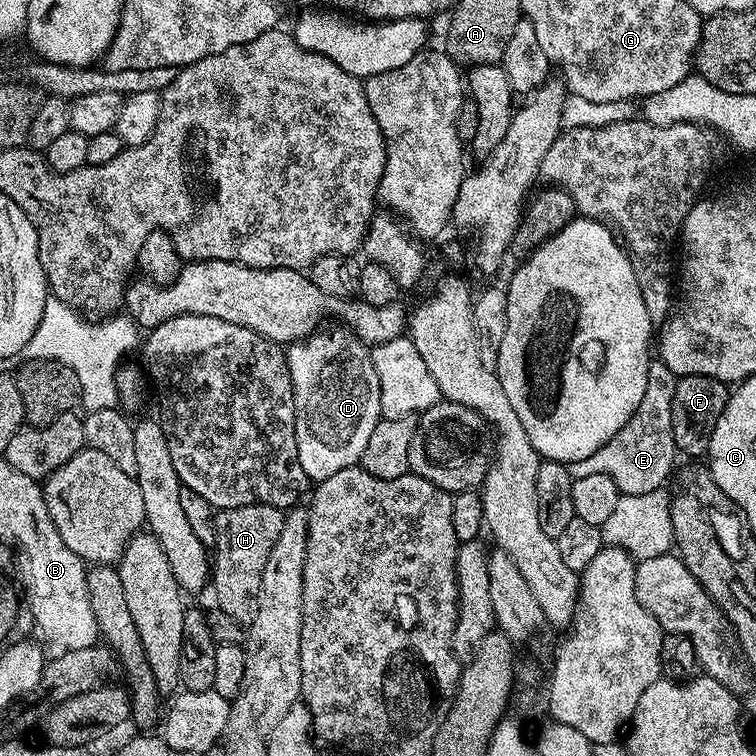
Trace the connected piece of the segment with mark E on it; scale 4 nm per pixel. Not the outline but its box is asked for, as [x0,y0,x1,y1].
[568,358,678,495]

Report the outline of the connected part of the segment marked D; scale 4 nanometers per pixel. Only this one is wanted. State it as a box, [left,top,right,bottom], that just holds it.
[286,328,382,482]

